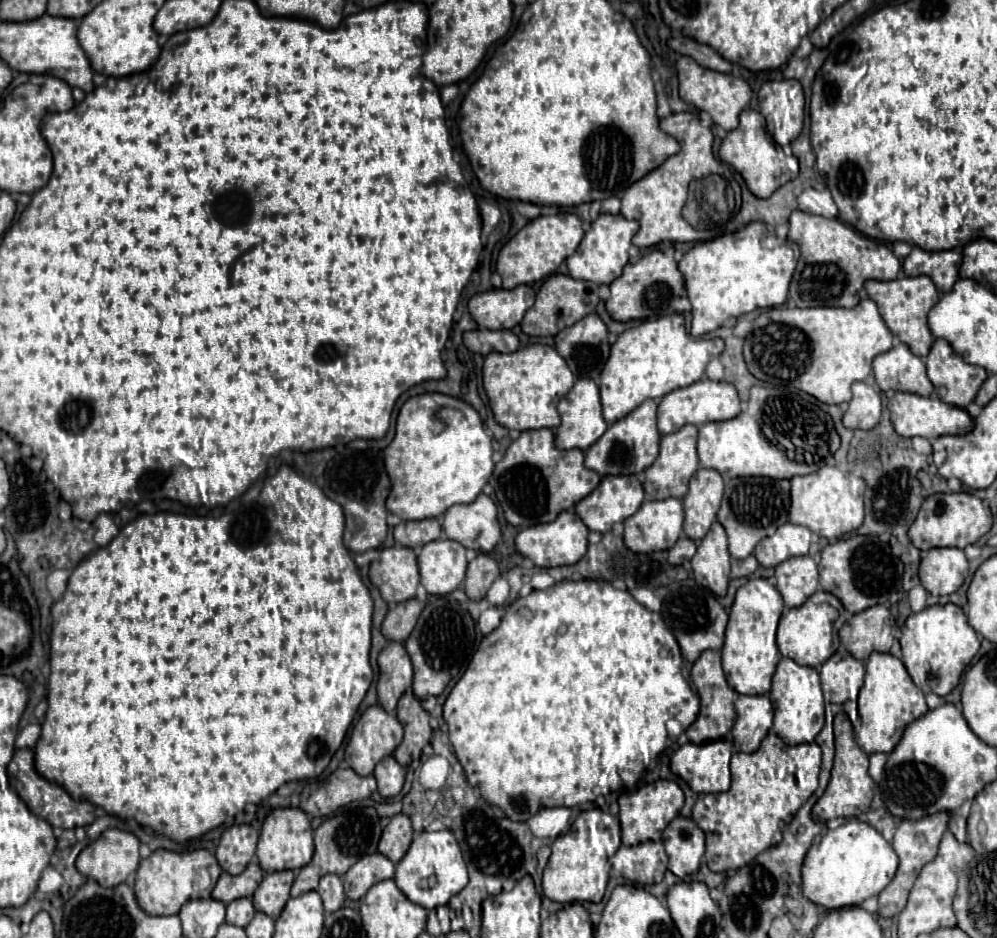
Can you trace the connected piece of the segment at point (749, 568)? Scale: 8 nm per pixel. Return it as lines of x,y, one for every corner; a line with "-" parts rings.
749,555
747,559
733,559
733,567
731,567
731,577
749,577
755,573
755,569
759,567
757,559
753,555

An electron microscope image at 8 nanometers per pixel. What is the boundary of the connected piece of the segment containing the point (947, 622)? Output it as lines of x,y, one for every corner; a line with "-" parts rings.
953,603
931,605
919,613
911,613
901,631
903,631
901,635
903,665
907,667
913,683
923,693
937,693
937,695
951,693
959,685
961,673
971,663
981,645
963,609

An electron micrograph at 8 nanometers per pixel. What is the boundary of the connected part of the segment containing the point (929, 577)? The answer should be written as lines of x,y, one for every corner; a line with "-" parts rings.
931,549
921,559
919,579
931,595
955,593
969,575
969,561
963,549

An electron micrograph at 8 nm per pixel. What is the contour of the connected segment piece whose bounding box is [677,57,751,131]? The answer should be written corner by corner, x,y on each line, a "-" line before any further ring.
691,57
677,59
677,77
679,77
679,97
683,101
695,105
699,111
707,111
711,119
727,131
739,127
739,115
751,101
751,87
747,85
747,81
735,75
725,75
725,73
705,69
697,65

